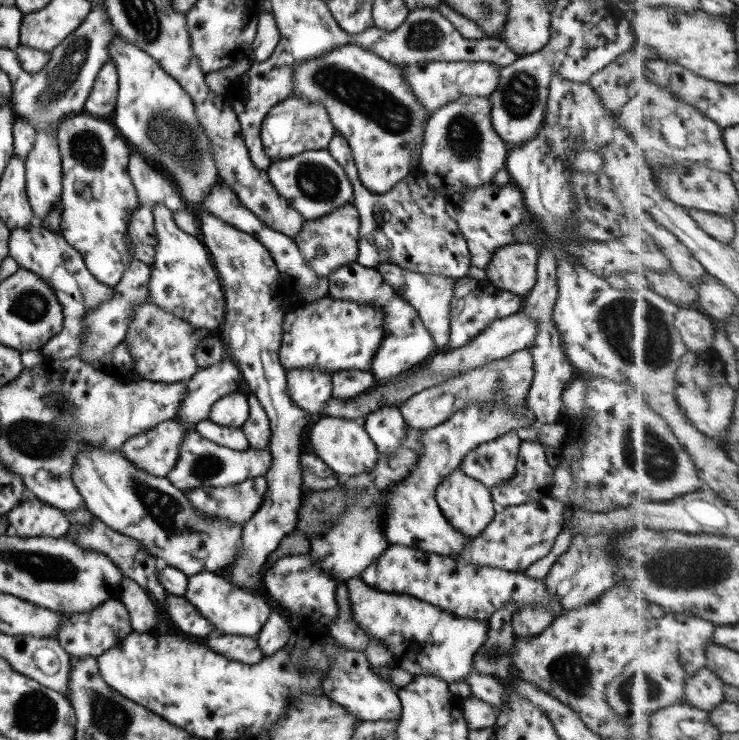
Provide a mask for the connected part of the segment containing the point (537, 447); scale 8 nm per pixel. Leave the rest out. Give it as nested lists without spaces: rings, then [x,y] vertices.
[[[528,440],[521,441],[518,462],[516,463],[516,474],[510,480],[503,480],[498,486],[490,488],[495,512],[498,513],[502,509],[526,504],[530,501],[542,501],[552,491],[554,473],[554,467],[550,466],[546,448],[542,444],[528,442]]]

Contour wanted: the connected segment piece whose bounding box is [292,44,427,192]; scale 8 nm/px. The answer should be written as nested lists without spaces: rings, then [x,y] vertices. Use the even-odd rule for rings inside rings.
[[[356,44],[308,60],[294,74],[292,95],[322,103],[338,134],[348,141],[362,184],[373,192],[390,191],[400,180],[419,173],[412,160],[424,142],[426,111],[410,89],[400,65]]]

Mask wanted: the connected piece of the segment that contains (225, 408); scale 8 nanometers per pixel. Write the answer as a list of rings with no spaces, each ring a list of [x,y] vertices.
[[[231,393],[212,405],[207,419],[220,426],[241,428],[249,418],[249,408],[247,396]]]

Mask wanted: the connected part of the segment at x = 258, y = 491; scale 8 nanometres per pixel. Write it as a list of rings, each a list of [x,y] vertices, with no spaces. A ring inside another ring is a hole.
[[[264,476],[221,488],[194,488],[185,492],[188,501],[204,516],[224,518],[230,524],[246,525],[262,506],[268,491]]]

